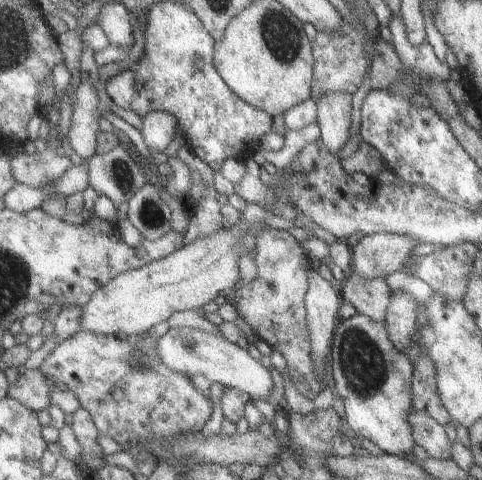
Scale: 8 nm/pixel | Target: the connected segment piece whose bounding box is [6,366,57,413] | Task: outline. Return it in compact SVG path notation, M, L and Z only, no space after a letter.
M27 367L15 380L15 384L7 386L6 396L37 413L45 411L50 405L49 392L55 388L57 387L51 382L51 378L47 378L39 368Z

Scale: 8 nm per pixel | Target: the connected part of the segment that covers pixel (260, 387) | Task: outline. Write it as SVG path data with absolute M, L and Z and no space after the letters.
M192 327L169 328L155 340L155 356L169 370L175 370L186 376L200 375L209 383L219 382L229 389L245 392L249 399L265 400L273 390L270 372L261 366L259 360L249 356L246 350L232 344L225 336L205 334Z

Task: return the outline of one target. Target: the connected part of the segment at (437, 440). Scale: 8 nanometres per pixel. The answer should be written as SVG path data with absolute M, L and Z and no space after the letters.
M409 410L407 414L407 424L411 430L411 438L414 444L418 445L427 455L433 459L449 460L451 459L449 442L443 426L429 418L427 414L421 414L417 410Z

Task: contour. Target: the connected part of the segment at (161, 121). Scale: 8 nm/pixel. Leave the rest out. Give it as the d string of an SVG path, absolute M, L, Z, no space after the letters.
M159 110L159 112L151 112L141 117L139 134L141 134L145 148L153 154L153 152L161 152L166 148L176 136L176 128L175 118L167 114L165 110L163 112Z

